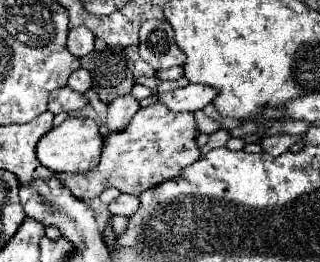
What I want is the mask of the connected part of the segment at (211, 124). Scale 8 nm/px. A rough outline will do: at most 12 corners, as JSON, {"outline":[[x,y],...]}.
{"outline":[[201,110],[193,112],[201,133],[209,135],[223,128]]}

